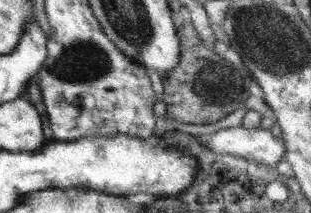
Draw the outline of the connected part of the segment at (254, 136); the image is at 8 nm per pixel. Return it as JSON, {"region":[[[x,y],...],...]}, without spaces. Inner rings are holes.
{"region":[[[223,128],[209,135],[192,134],[211,151],[228,153],[275,167],[284,159],[285,144],[271,130],[263,128]]]}

